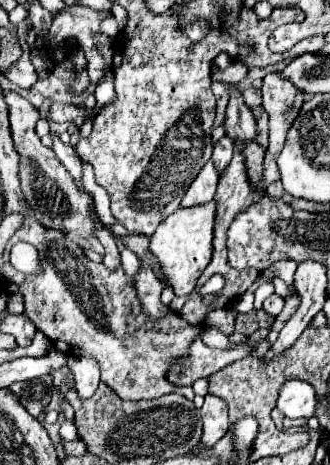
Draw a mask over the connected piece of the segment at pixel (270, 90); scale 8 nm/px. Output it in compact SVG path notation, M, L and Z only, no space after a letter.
M269 73L263 79L263 109L269 113L269 145L263 159L263 179L255 189L267 189L269 183L277 181L277 155L285 143L285 135L299 115L303 105L303 91L299 91L291 81L279 77L279 73Z

